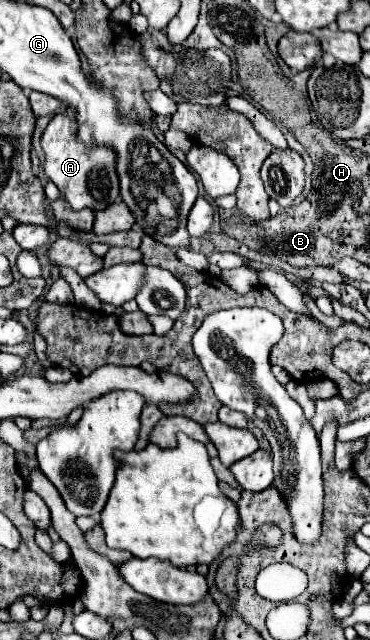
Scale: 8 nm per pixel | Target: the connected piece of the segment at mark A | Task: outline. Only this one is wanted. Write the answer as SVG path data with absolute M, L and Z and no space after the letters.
M73 107L55 113L55 117L49 121L41 137L41 147L45 151L45 175L59 187L61 197L67 199L73 209L79 211L91 207L93 211L99 211L117 201L119 197L117 153L107 145L85 145L77 139L77 111Z

